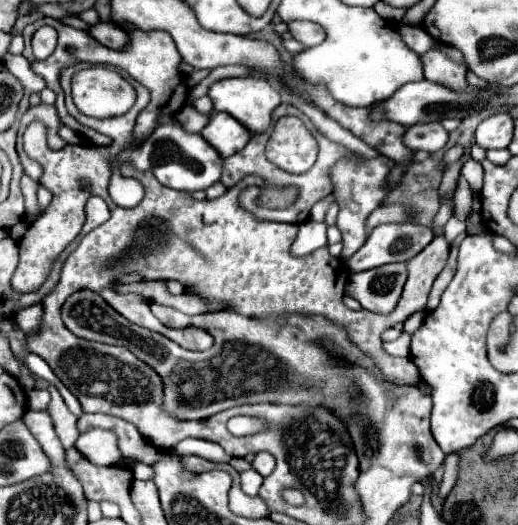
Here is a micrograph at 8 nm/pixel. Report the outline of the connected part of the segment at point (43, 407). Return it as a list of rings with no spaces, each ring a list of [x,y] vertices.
[[[33,389],[27,393],[27,407],[31,411],[47,411],[51,403],[51,395],[47,389]]]

